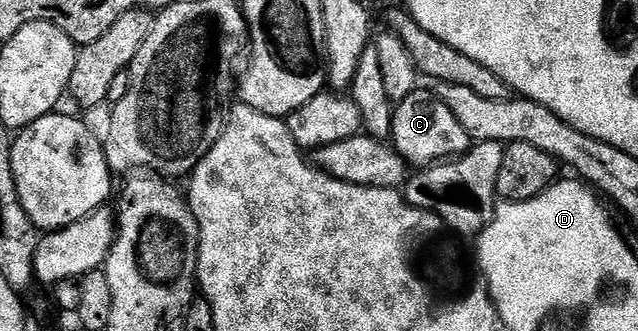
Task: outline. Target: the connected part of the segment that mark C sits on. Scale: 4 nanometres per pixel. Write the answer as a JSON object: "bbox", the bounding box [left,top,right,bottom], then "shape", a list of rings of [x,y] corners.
{"bbox":[392,88,472,168],"shape":[[[425,88],[413,90],[404,101],[394,106],[394,123],[392,124],[392,145],[398,154],[414,168],[433,166],[435,162],[444,162],[458,155],[466,153],[472,145],[468,132],[464,132],[464,126],[456,116],[452,116],[448,106],[438,99],[437,93],[430,94]]]}

